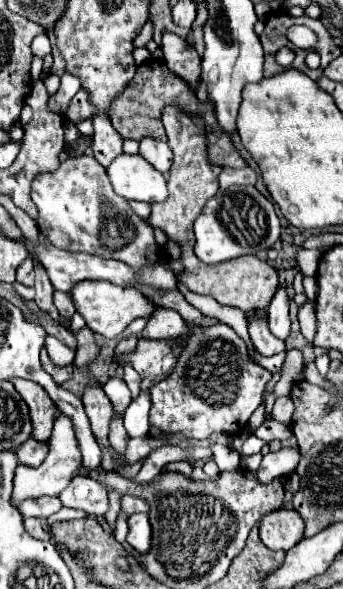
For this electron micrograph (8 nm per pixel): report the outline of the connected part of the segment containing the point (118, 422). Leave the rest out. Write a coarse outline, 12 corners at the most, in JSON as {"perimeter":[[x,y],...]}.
{"perimeter":[[113,412],[109,444],[123,454],[127,432],[123,412]]}

